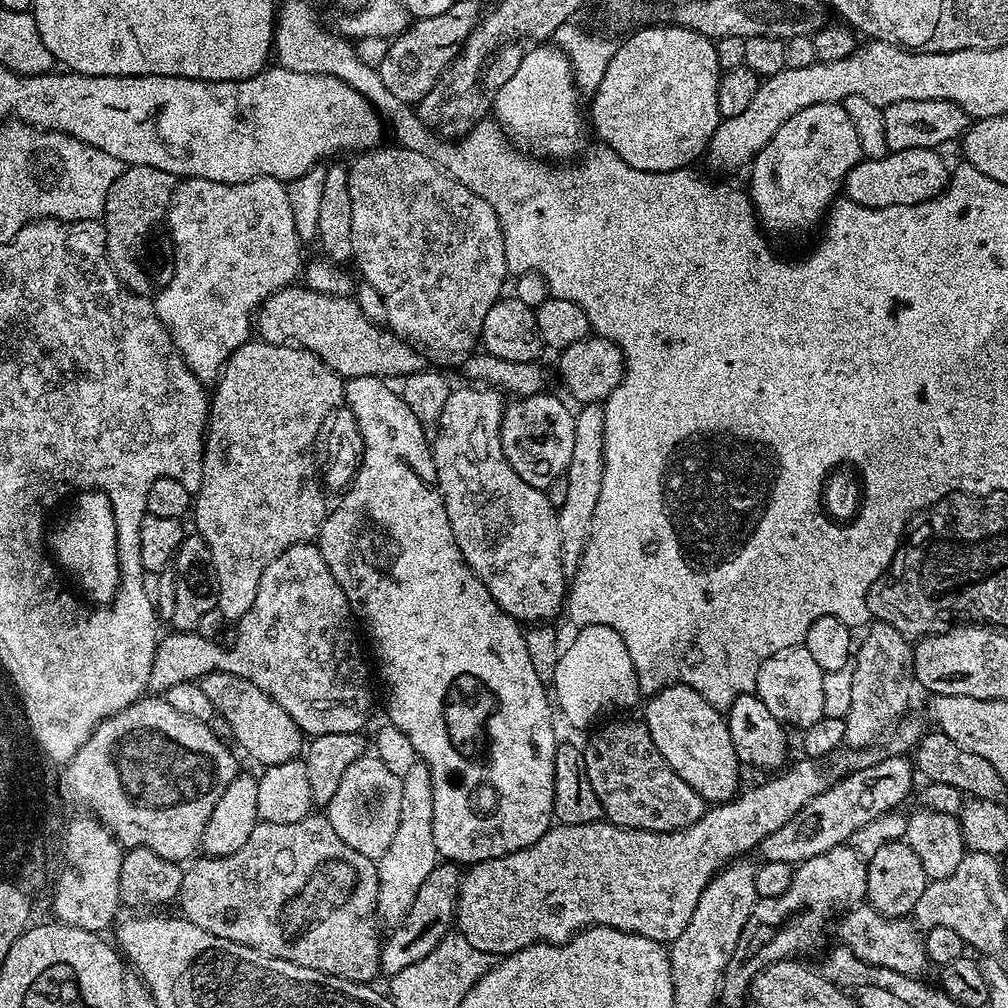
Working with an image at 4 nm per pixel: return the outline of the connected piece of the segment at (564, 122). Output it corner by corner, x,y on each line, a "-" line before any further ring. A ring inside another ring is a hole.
555,46
529,48
532,49
521,58
516,73
495,89
494,119
517,145
545,157
564,156
575,150
580,131
586,128
585,117
580,117
582,96
576,88
572,63

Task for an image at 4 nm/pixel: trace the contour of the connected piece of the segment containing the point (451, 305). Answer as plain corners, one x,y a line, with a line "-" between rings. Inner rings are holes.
377,146
371,150
364,150
355,157
356,160
348,168
350,178
350,207
354,210
352,219
352,255
354,264
360,267
363,283
374,286
382,298
384,307
383,319
388,320
387,327
396,335
402,337
410,344
425,353
433,352
436,356
445,356
446,359
463,361
481,343
480,331
482,322
486,322
486,310
494,306
501,299
504,288
504,279
509,279
510,273
506,266
506,246
502,238
502,226
498,222
498,214
486,202
486,198
478,198
474,190
470,190
462,182
458,182
451,176
447,168
441,168
436,161
426,154
418,154
414,150
403,146
391,146
384,148

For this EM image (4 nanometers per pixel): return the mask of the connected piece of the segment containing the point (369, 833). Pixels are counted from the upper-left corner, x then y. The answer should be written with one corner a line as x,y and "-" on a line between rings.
365,754
346,769
346,774
342,774
342,783
326,809
330,826
334,826
338,838
342,838
350,850
366,854
366,858
377,862
386,850
390,850
390,842
394,842
394,834
398,834
401,814
402,778
386,770
386,762
374,754

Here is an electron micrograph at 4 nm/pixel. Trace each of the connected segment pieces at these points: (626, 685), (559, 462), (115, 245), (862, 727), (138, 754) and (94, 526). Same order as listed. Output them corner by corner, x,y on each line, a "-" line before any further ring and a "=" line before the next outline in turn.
591,624
575,634
577,636
561,651
558,670
554,670
550,685
555,703
556,700
560,703
565,722
576,728
584,728
603,712
612,712
615,708
632,708
636,703
639,705
642,693
634,662
630,662
630,650
626,650
626,642
622,642
618,630
=
516,398
511,401
510,406
504,409
504,423
500,425
500,437
502,438
502,446
504,447
504,453
506,458
512,464
512,469
524,480
530,482
530,486
535,488
542,488
547,490
550,486
550,482
554,478
558,478
560,475
567,473
568,463
570,462
570,454
574,450
574,422
576,421
575,415
570,414
564,408
560,408
560,404
556,400
544,400
545,398
=
130,164
121,171
114,186
110,186
110,194
106,194
102,223
106,234
108,261
124,287
133,292
143,293
148,284
148,272
144,269
144,247
148,244
152,227
167,217
177,183
177,177
166,170
=
879,622
869,623
864,634
864,641
861,642
860,649
858,644
850,664
850,710
844,715
844,742
852,750
875,745
879,741
876,739
880,735
883,737
909,711
908,703
912,700
912,688
914,689
913,645
909,637
898,634
894,626
=
148,694
141,699
125,703
122,711
115,712
110,718
106,718
85,738
83,746
68,759
67,764
63,765
62,792
65,797
67,797
66,795
73,796
80,804
89,804
93,808
89,809
94,813
96,819
111,830
112,835
125,849
145,848
154,850
154,854
162,854
162,858
167,860
188,862
197,855
198,849
201,847
200,839
206,830
206,822
210,822
210,814
214,811
214,806
218,806
218,798
222,798
222,794
226,794
226,786
230,786
230,782
234,782
234,778
238,775
237,753
235,751
232,753
228,747
226,741
218,738
217,734
210,730
208,724
198,722
194,718
186,718
186,714
178,714
178,710
174,710
174,706
170,706
170,702
166,702
159,695
=
80,490
75,495
76,501
57,518
53,528
51,525
46,536
46,548
51,559
72,575
73,582
89,596
87,599
93,605
108,606
120,585
114,510
104,492

